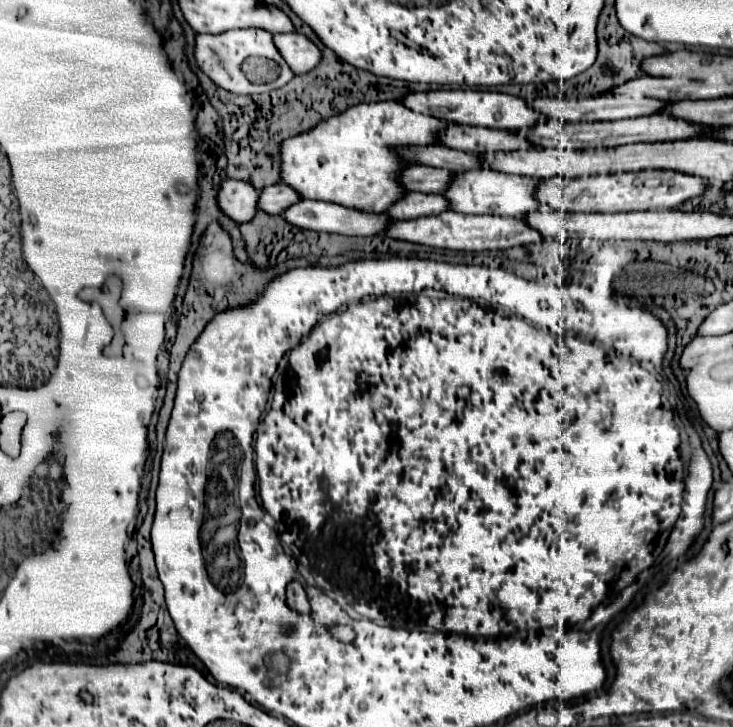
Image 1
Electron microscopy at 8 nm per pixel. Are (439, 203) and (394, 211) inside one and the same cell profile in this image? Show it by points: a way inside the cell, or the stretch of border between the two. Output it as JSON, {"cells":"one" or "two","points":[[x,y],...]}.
{"cells":"one","points":[[399,207]]}

